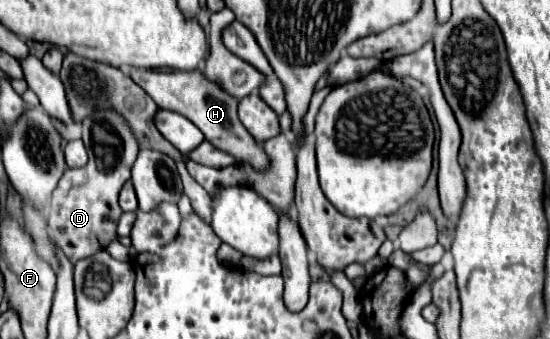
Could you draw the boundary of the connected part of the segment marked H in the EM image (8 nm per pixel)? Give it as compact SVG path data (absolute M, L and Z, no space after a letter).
M132 69L130 79L136 85L140 85L156 101L158 107L182 113L186 119L190 119L204 133L204 137L212 141L212 145L234 155L236 161L252 161L256 169L264 169L268 165L268 157L264 155L262 147L252 139L252 135L238 121L238 115L236 115L238 101L230 97L228 93L220 91L218 85L210 83L204 77L202 69L194 73L184 73L184 71L162 73L162 71L152 71L152 69Z

